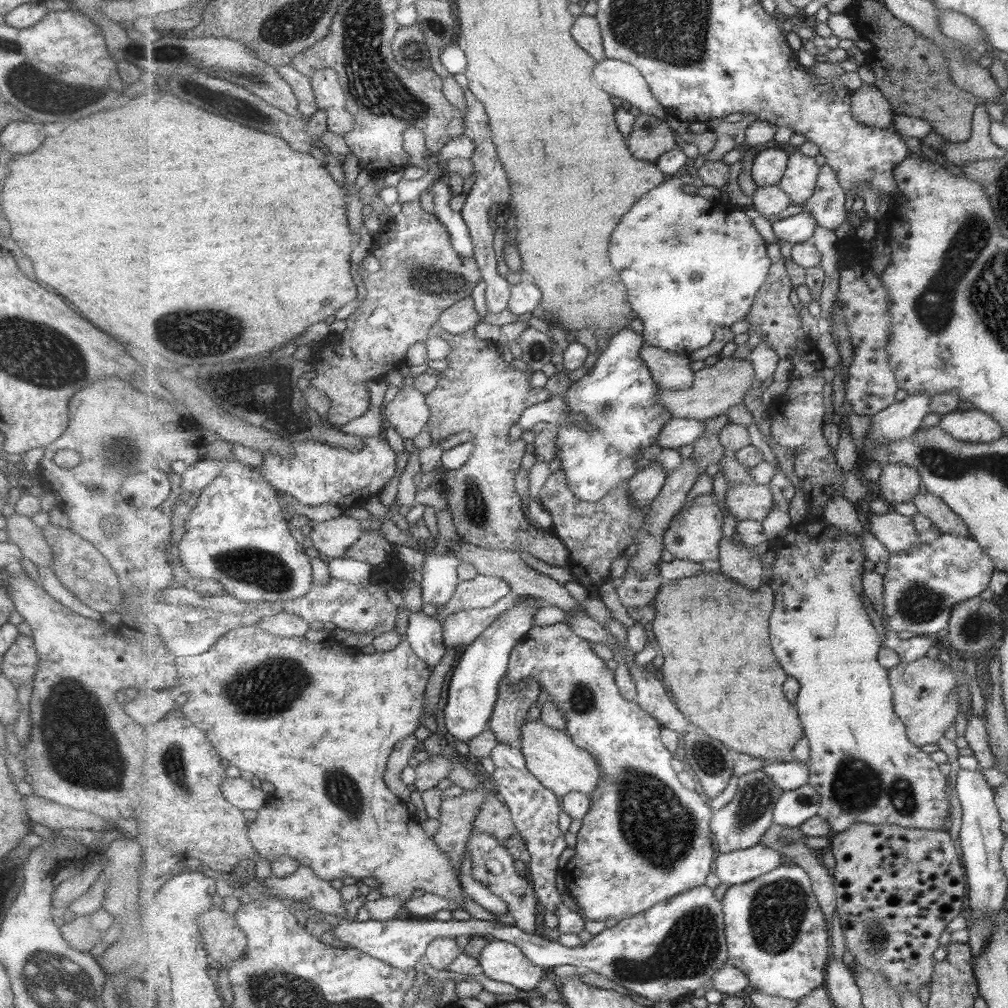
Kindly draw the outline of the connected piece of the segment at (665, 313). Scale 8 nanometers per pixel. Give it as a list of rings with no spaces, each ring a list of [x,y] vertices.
[[[689,174],[674,178],[671,182],[661,183],[633,206],[633,209],[625,216],[625,220],[619,224],[619,228],[617,228],[617,232],[613,234],[613,240],[611,240],[613,267],[621,274],[621,278],[627,285],[629,302],[632,304],[633,310],[638,314],[638,318],[642,321],[644,341],[648,345],[678,352],[686,356],[693,350],[699,350],[711,345],[715,339],[717,329],[723,327],[733,328],[740,321],[745,320],[748,312],[752,310],[752,306],[755,304],[758,292],[769,277],[770,269],[773,267],[769,256],[767,256],[768,243],[761,238],[761,234],[757,232],[757,228],[753,226],[753,222],[749,220],[749,216],[743,210],[735,208],[733,212],[717,212],[715,201],[705,200],[699,194],[687,194],[683,190],[685,186],[703,188],[703,185],[704,180],[701,177],[694,177]]]

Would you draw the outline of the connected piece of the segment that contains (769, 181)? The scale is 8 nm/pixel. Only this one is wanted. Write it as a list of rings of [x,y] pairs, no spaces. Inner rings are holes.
[[[779,148],[760,150],[752,168],[754,180],[761,186],[775,186],[784,178],[790,155]]]

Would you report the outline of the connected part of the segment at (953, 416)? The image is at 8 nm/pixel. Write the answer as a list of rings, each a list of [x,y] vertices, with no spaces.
[[[977,409],[951,411],[939,422],[955,440],[965,442],[989,442],[1001,438],[1000,425],[988,413]]]

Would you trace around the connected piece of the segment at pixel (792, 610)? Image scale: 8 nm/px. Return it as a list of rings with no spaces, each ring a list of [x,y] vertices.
[[[824,516],[814,517],[808,523],[802,526],[799,525],[795,532],[789,530],[786,535],[776,537],[770,542],[769,549],[776,556],[767,582],[776,592],[776,607],[773,609],[770,620],[772,647],[785,672],[788,673],[789,677],[797,678],[801,686],[796,707],[810,747],[810,783],[822,796],[822,805],[817,816],[825,818],[831,824],[835,833],[846,831],[853,824],[895,824],[905,828],[943,830],[945,818],[950,813],[948,778],[941,774],[937,761],[931,760],[929,754],[921,752],[919,747],[912,744],[912,741],[909,740],[908,728],[905,726],[905,722],[897,717],[894,706],[894,693],[890,682],[890,671],[880,663],[879,659],[884,640],[881,640],[881,636],[879,636],[877,628],[873,626],[873,620],[871,620],[865,604],[863,604],[864,577],[868,575],[865,571],[867,554],[863,552],[863,544],[859,542],[859,535],[842,531],[838,526],[831,524]]]

